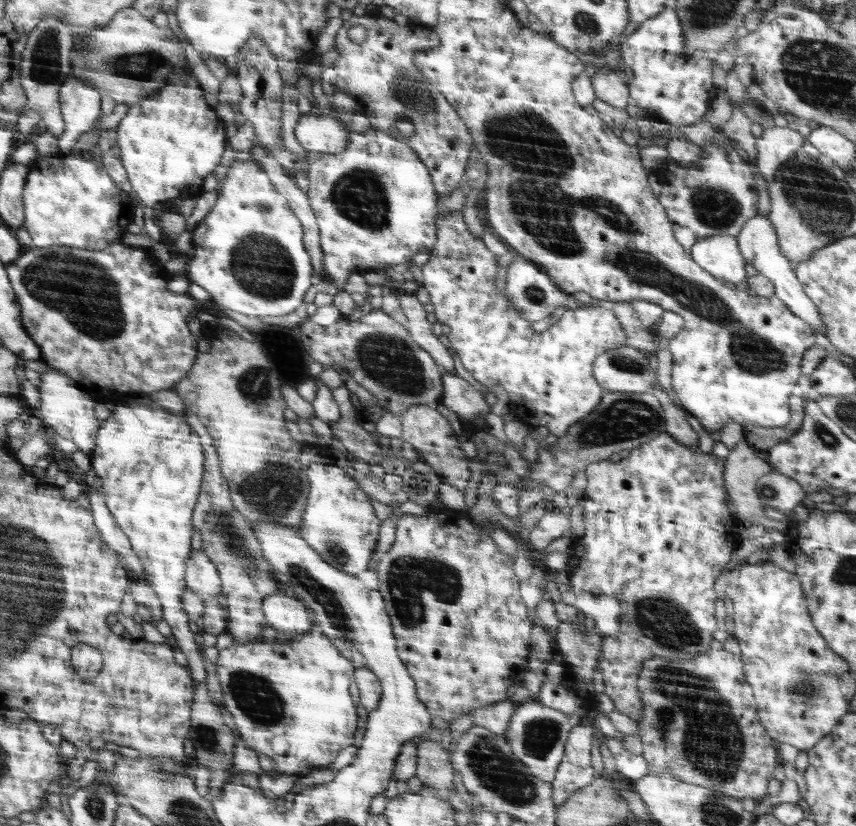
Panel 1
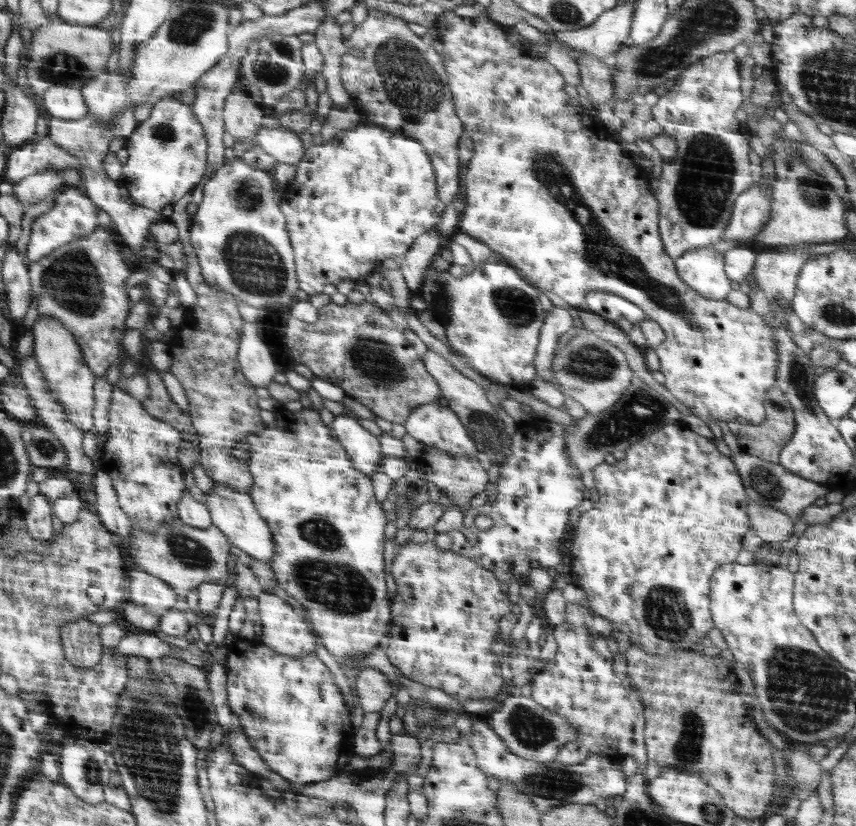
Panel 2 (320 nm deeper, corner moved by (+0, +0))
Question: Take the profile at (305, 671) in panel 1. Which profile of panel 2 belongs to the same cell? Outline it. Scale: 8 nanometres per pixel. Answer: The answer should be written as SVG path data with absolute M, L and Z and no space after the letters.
M233 637L226 647L229 650L225 666L229 706L238 715L252 749L266 765L288 781L297 793L308 784L329 780L343 772L355 756L354 736L358 729L354 729L354 709L350 710L350 698L346 698L346 690L338 686L338 674L330 670L330 662L326 662L326 658L318 658L315 652L300 658L280 654L256 638L248 641Z

